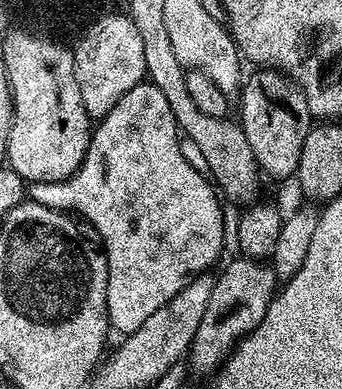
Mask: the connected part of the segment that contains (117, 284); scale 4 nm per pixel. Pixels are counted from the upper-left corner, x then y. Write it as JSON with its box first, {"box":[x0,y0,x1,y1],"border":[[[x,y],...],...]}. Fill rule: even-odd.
{"box":[25,82,223,334],"border":[[[144,82],[133,86],[133,90],[94,125],[85,158],[68,180],[28,183],[25,188],[33,202],[70,212],[95,227],[94,235],[101,241],[107,256],[107,322],[119,334],[141,330],[142,324],[156,310],[161,310],[173,294],[181,294],[189,282],[210,273],[211,267],[220,263],[219,255],[223,252],[220,197],[212,181],[187,161],[179,140],[179,123],[173,118],[173,110],[169,110],[165,94],[161,94],[157,86]]]}

